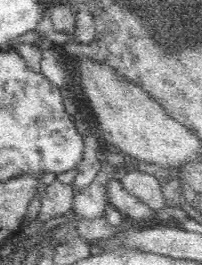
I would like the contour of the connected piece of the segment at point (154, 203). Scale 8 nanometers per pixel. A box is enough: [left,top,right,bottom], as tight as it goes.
[121,170,169,211]

